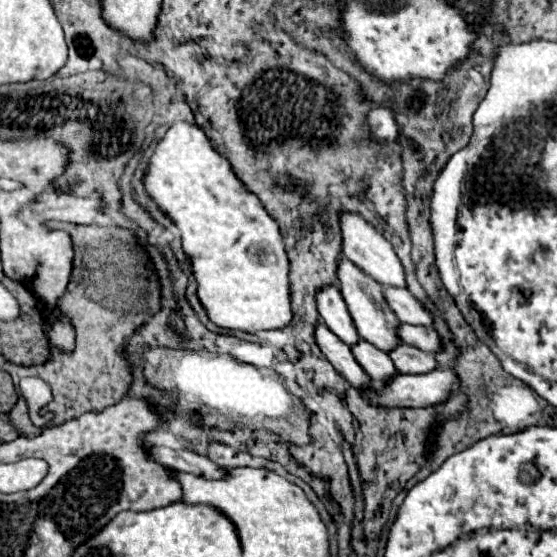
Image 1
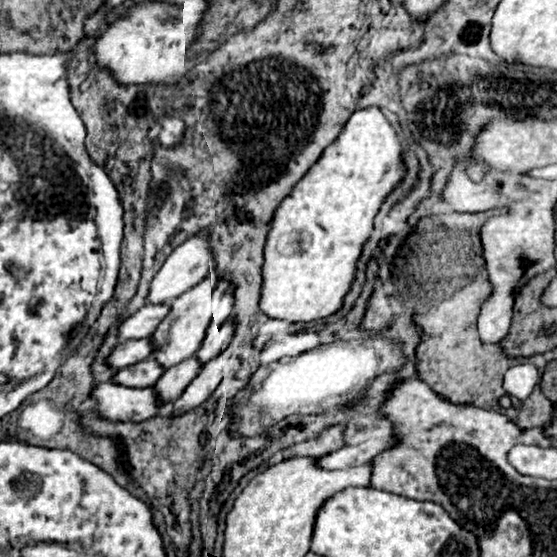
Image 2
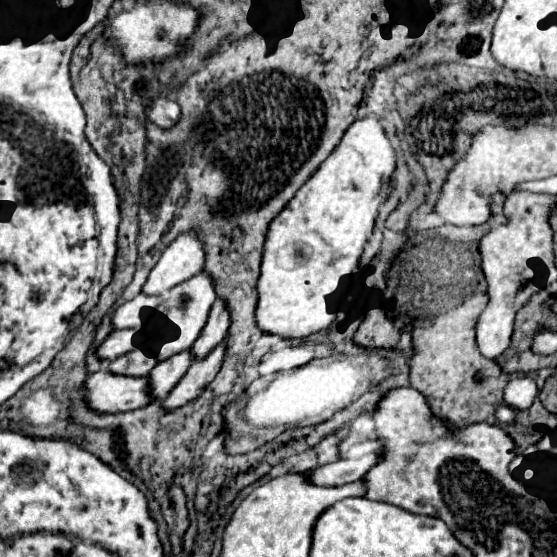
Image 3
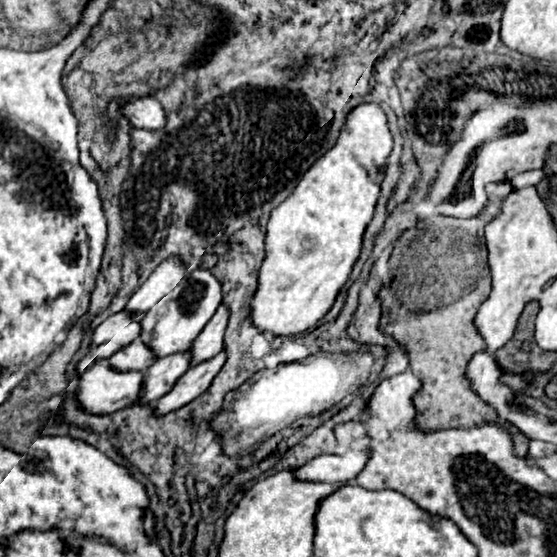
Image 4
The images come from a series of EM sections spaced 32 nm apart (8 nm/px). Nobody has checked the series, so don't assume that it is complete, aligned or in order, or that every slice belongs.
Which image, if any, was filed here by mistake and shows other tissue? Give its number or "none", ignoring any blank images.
none

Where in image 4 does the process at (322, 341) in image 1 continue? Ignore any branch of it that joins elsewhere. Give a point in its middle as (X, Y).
(198, 381)

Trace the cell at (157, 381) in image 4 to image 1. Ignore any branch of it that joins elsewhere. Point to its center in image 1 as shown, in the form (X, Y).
(377, 365)

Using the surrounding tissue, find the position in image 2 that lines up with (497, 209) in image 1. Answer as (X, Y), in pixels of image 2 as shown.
(59, 222)

